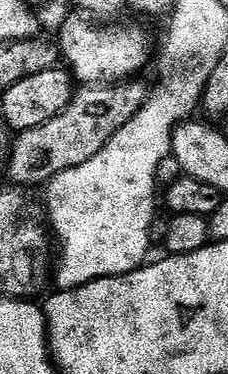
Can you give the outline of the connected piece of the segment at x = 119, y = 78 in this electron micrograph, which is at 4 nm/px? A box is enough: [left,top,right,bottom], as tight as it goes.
[57,17,151,86]

